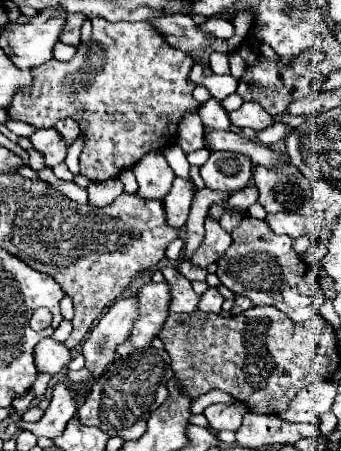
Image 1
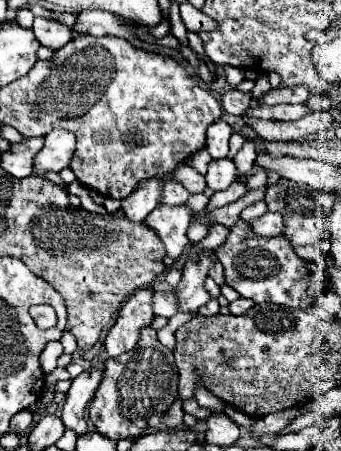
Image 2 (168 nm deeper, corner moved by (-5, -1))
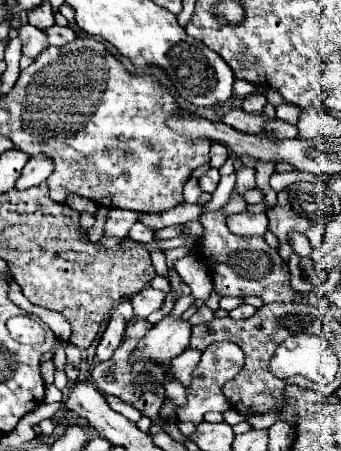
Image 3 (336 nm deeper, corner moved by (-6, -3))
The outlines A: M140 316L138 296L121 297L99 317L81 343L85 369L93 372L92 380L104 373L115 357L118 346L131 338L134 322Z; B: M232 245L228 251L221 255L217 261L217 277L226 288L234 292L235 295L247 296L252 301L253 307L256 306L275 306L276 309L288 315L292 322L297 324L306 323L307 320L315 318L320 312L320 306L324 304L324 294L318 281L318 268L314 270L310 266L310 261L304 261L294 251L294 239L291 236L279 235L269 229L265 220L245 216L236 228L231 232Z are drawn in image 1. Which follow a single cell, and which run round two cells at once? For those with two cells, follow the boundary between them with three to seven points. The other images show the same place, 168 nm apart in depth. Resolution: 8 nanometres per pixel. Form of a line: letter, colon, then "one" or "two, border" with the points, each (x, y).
A: one
B: one

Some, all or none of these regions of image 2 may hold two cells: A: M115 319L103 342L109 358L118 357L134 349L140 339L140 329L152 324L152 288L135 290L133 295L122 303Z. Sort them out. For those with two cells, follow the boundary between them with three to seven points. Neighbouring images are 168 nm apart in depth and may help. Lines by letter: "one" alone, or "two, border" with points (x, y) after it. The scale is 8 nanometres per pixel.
A: one

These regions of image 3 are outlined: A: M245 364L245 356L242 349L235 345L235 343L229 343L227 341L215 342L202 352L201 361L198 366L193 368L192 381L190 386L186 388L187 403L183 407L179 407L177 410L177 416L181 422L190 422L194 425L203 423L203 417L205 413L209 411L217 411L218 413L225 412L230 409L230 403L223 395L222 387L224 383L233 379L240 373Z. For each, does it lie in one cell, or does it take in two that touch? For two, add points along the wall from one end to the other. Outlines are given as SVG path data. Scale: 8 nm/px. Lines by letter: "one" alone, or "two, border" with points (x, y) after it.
A: one

